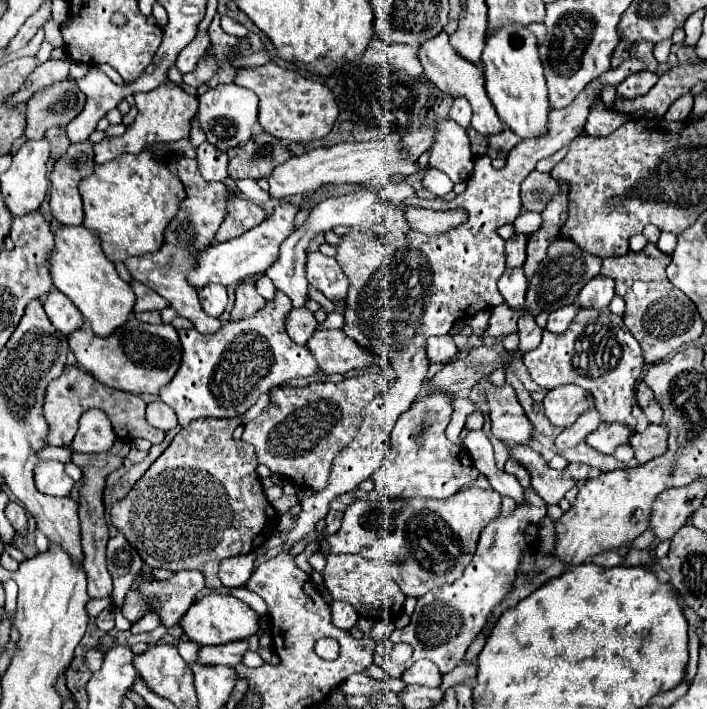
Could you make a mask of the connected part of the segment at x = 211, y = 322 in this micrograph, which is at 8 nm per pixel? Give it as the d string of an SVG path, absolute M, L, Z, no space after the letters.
M163 149L153 155L157 161L167 165L167 169L181 179L181 183L185 185L185 201L179 203L177 215L173 217L173 221L169 221L163 233L163 245L155 253L147 253L143 257L131 257L129 261L125 261L125 265L133 279L137 277L143 285L151 287L155 293L165 297L167 303L177 311L177 315L193 321L195 327L201 329L201 333L213 333L221 327L221 321L203 313L203 307L197 297L197 289L189 285L187 275L189 269L195 269L195 259L201 255L201 251L213 243L215 233L227 215L227 197L233 195L233 191L229 191L221 181L205 181L201 177L197 161L193 159L179 157Z

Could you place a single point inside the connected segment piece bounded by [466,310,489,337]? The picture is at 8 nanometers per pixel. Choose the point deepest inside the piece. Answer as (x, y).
(479, 320)

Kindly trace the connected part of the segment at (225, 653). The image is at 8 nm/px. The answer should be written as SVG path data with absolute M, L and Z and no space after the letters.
M233 641L233 643L225 643L219 647L201 647L199 651L199 659L201 663L209 663L209 665L227 665L233 667L237 663L241 663L245 651L249 649L249 641Z

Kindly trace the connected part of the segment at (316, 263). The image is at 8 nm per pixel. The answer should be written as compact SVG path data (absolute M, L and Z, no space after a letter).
M309 253L307 281L313 287L321 289L321 293L335 305L337 305L337 301L345 303L349 287L351 287L343 269L339 269L339 263L331 257L321 255L321 253Z

